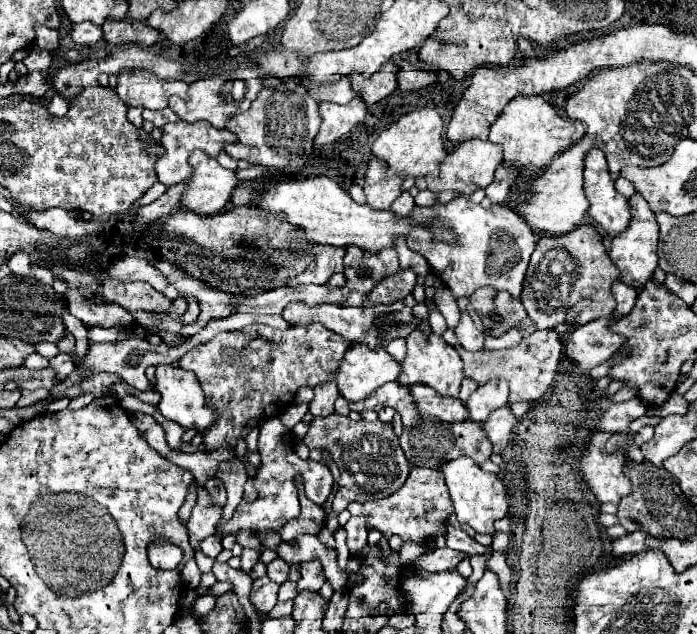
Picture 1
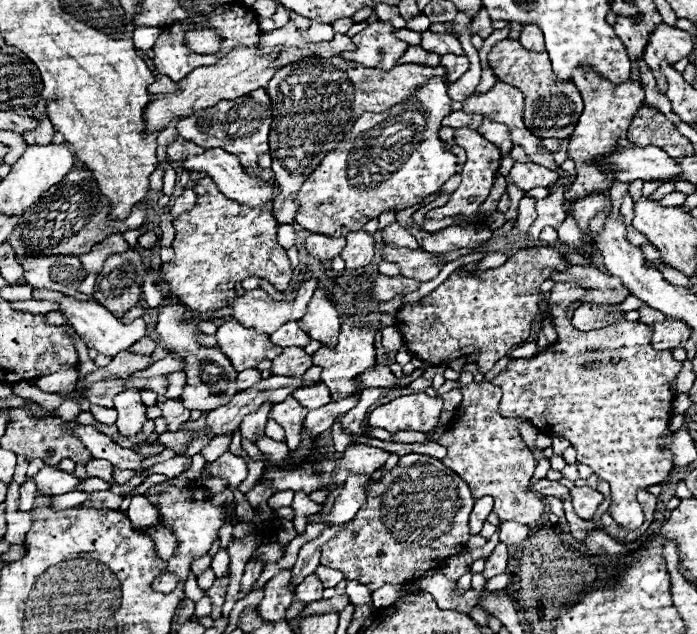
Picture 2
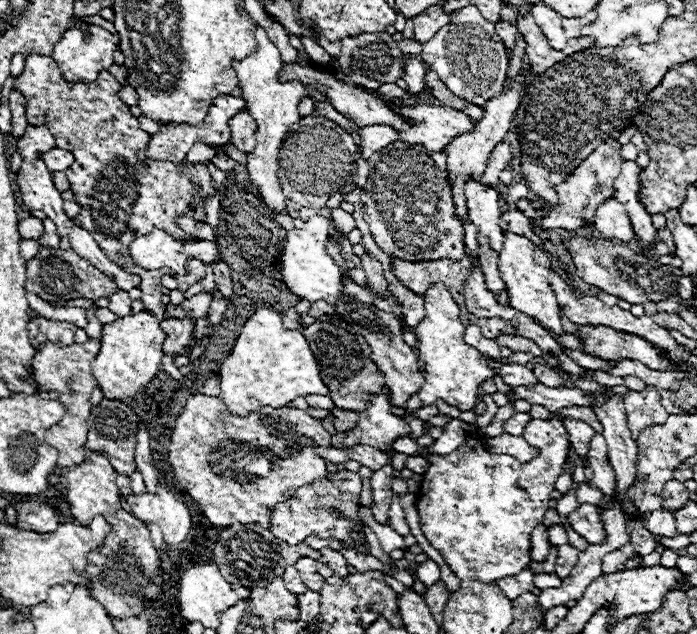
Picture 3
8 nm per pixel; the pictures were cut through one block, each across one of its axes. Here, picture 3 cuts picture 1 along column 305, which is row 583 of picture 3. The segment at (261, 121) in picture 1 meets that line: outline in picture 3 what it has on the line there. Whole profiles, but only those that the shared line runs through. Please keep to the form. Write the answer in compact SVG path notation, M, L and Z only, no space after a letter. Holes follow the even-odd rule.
M86 450L86 460L80 466L70 466L62 470L66 482L66 496L72 510L72 516L78 524L90 524L94 516L104 516L112 526L112 532L106 536L104 544L98 550L88 554L88 590L94 600L104 604L106 612L112 618L130 618L138 616L150 600L156 600L162 592L162 572L160 572L160 554L152 546L150 532L144 522L122 510L120 496L116 488L116 470L104 454Z

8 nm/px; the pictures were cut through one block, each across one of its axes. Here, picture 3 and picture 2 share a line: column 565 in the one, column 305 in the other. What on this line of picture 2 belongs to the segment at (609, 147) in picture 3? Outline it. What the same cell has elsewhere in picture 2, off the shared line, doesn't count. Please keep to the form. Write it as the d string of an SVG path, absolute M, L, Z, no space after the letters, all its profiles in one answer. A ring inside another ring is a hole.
M434 78L414 96L408 96L394 108L380 114L364 112L362 116L358 116L352 130L344 136L338 148L326 154L322 164L310 174L310 178L296 194L296 202L300 204L300 210L296 212L296 222L310 232L326 236L346 236L348 232L360 230L368 220L380 216L386 210L398 212L410 208L426 196L438 192L440 186L456 174L458 166L456 156L450 154L444 142L438 138L442 118L452 112L450 104L452 100L446 94L446 80Z

